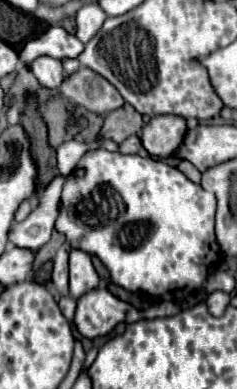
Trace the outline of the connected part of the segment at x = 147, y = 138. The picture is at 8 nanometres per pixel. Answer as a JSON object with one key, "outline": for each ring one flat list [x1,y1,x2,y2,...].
{"outline":[[153,116,143,126,139,138,153,158,165,160,181,146,185,130,185,120,179,116]]}

